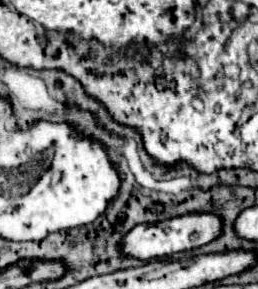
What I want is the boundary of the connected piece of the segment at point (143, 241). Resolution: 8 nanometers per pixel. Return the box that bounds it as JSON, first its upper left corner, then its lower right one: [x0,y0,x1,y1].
[120,213,220,261]

